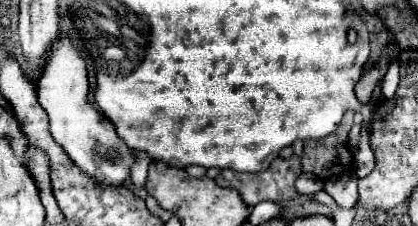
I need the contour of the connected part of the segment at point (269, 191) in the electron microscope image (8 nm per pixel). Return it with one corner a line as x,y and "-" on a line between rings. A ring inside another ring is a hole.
276,157
272,165
262,173
238,173
232,179
232,187
242,195
244,203
254,207
260,201
282,203
296,197
294,181
302,173
300,157
290,159

